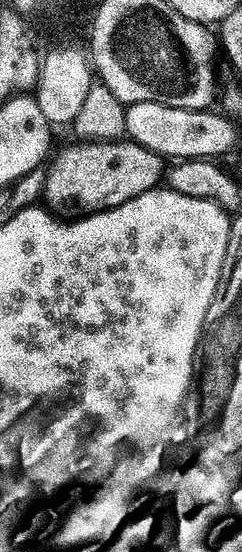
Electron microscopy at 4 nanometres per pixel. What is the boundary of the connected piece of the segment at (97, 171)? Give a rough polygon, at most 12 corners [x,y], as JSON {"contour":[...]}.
{"contour":[[128,138],[73,143],[42,200],[109,212],[159,189],[165,158]]}

